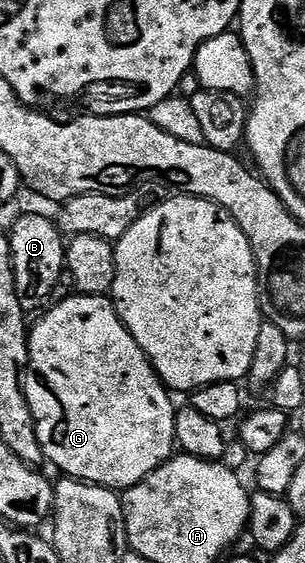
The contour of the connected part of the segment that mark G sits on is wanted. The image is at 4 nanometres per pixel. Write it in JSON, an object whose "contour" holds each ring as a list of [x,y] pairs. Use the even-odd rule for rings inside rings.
{"contour":[[[71,293],[53,306],[35,327],[33,324],[29,328],[22,375],[22,392],[34,418],[45,462],[59,467],[63,476],[125,492],[175,454],[176,403],[170,400],[171,392],[154,372],[150,359],[136,345],[107,296]]]}

